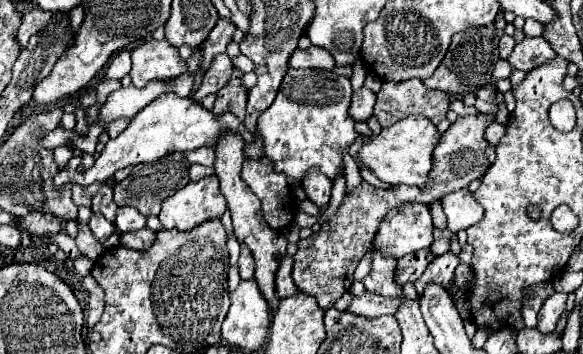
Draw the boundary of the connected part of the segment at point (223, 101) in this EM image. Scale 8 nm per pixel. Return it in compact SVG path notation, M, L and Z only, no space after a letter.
M234 70L232 80L228 82L228 86L224 90L220 90L216 94L216 104L214 110L218 116L232 112L234 116L238 116L240 120L244 120L244 110L246 110L246 88L240 84L242 72Z

